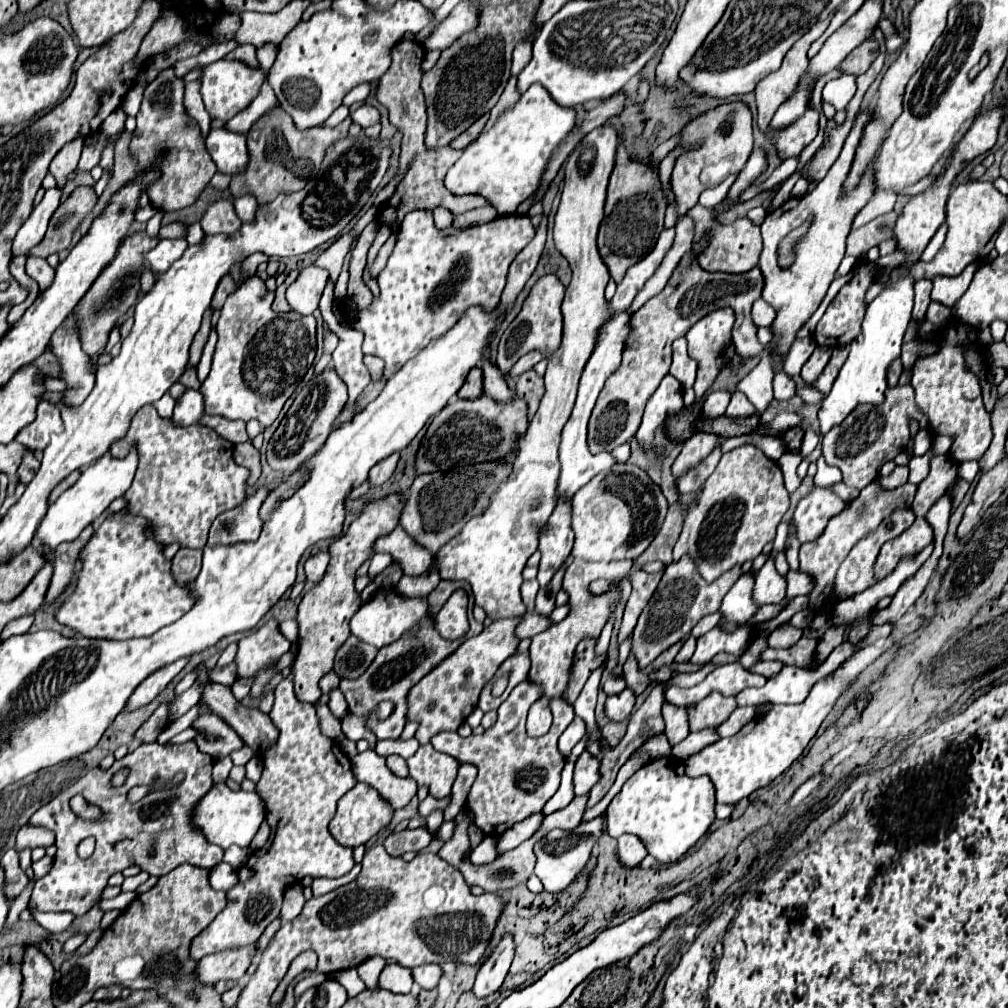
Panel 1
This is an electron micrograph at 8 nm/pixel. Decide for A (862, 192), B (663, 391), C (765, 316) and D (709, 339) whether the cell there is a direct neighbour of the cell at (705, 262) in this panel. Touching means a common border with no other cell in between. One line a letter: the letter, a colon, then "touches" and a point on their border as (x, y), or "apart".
A: touches (762, 245)
B: apart
C: apart
D: apart

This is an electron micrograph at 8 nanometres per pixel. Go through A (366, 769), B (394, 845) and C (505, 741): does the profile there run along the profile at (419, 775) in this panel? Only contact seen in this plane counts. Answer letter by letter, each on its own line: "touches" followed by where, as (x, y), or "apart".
A: touches (413, 779)
B: apart
C: touches (444, 753)

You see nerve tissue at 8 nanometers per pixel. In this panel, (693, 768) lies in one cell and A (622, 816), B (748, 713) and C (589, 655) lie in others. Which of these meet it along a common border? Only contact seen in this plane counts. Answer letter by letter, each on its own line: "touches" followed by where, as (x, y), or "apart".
A: touches (698, 777)
B: touches (741, 728)
C: apart

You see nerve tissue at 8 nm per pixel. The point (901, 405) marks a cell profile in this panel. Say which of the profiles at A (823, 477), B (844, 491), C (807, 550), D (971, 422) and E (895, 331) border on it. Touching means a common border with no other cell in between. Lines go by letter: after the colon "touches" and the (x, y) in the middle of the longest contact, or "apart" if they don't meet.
A: touches (833, 466)
B: touches (851, 486)
C: touches (868, 483)
D: touches (919, 407)
E: touches (855, 408)

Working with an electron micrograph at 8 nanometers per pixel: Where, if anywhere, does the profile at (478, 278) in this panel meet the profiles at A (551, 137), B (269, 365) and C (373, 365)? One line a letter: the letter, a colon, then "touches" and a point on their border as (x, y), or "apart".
A: touches (506, 215)
B: apart
C: touches (377, 357)

